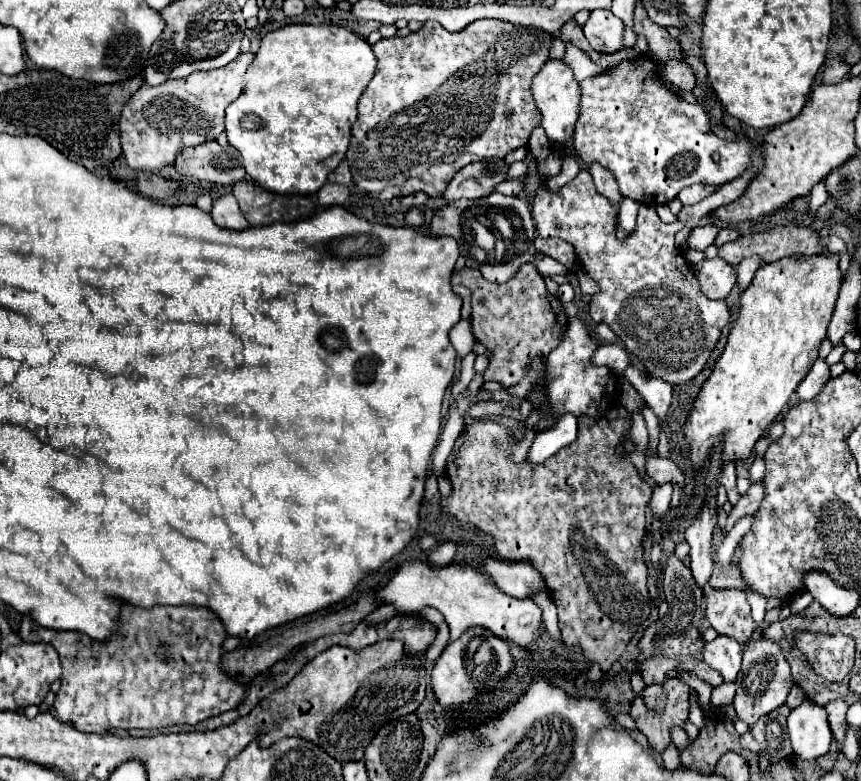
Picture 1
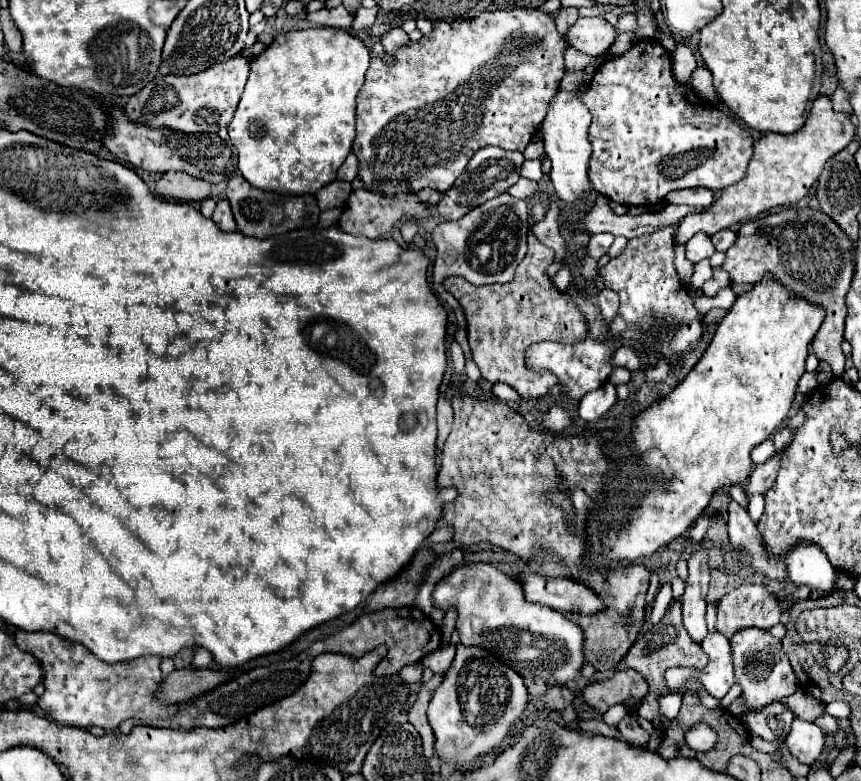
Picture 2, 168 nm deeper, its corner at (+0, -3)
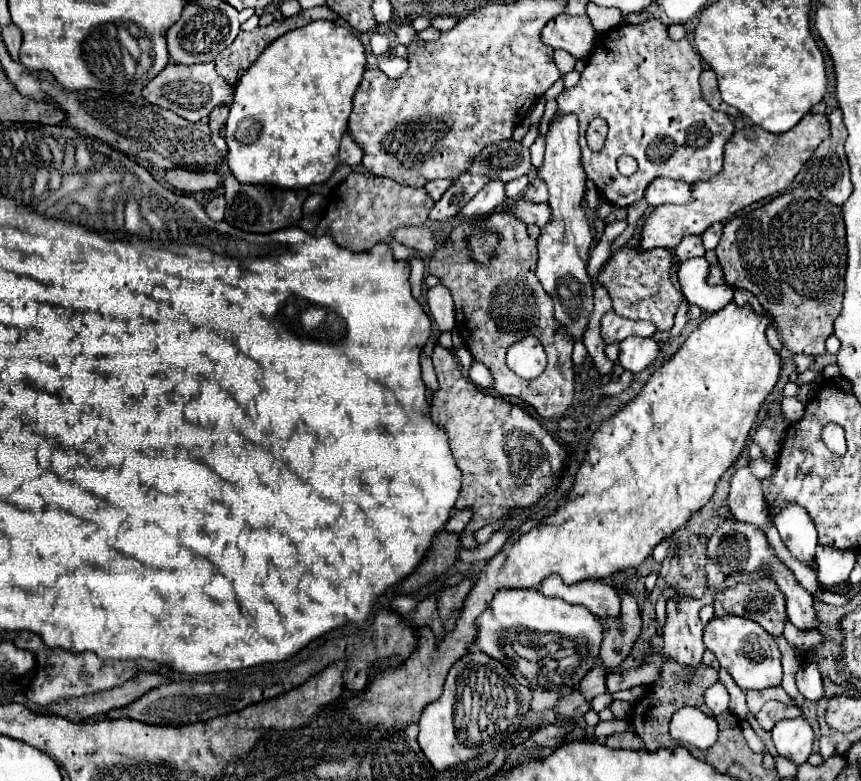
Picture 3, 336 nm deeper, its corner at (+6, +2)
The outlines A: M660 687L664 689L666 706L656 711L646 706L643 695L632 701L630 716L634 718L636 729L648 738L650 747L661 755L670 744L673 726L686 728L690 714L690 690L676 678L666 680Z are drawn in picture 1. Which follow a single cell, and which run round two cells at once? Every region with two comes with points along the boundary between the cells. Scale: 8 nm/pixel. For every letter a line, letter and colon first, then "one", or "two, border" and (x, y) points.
A: one

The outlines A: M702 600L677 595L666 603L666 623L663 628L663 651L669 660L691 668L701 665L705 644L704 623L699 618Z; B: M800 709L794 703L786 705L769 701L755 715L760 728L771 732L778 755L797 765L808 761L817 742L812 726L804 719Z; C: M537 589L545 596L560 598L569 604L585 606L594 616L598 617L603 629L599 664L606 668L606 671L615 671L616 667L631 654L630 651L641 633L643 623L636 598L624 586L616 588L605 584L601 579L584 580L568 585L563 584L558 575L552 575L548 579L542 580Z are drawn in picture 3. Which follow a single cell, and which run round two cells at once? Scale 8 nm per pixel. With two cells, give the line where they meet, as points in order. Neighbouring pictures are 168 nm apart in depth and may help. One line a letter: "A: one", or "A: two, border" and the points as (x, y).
A: one
B: two, border (802, 715), (781, 719), (771, 731)
C: two, border (617, 588), (620, 598), (619, 614), (598, 618)

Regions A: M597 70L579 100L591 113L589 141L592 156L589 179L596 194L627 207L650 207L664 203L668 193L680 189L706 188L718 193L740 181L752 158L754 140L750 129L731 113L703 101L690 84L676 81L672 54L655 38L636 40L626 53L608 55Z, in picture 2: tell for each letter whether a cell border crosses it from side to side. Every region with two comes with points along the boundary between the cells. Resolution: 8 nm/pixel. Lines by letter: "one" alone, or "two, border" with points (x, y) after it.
A: one

